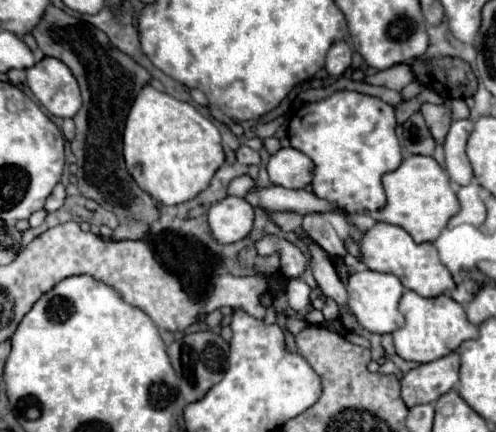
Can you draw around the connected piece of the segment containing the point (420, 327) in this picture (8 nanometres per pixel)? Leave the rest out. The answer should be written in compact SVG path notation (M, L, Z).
M406 290L400 298L398 310L402 312L406 322L400 330L392 332L392 336L396 354L402 356L404 360L432 362L454 352L464 340L478 338L478 328L468 322L464 306L452 300L448 294L440 294L438 298L422 298L420 294Z

